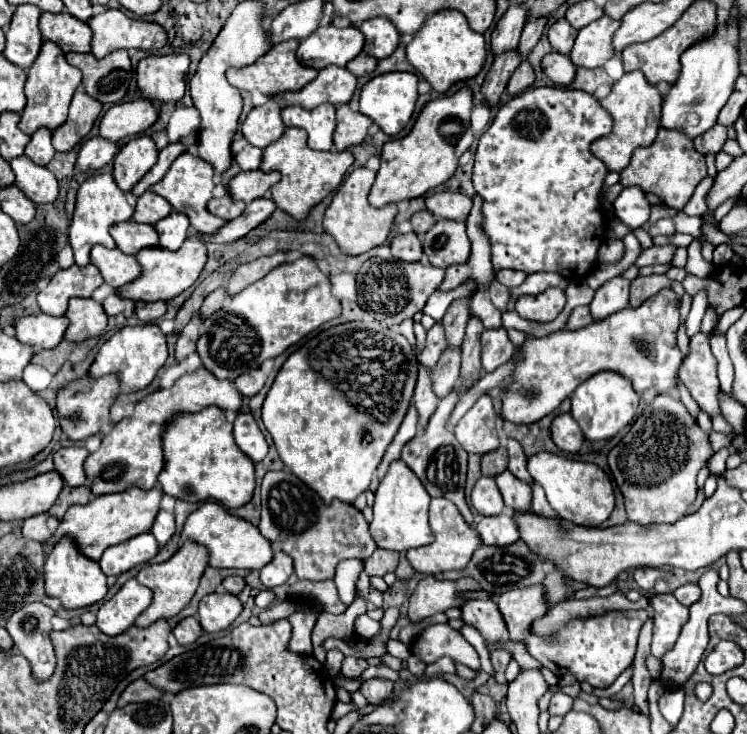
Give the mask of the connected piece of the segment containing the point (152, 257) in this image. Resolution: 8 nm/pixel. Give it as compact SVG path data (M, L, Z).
M192 231L178 251L166 251L162 247L144 247L136 253L136 259L142 265L142 275L134 283L120 287L120 295L134 301L168 301L194 285L208 261L208 251L202 235L198 231Z

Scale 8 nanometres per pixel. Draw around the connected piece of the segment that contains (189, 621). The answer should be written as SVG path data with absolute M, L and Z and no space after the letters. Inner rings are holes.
M186 617L176 625L176 629L172 633L180 645L190 645L202 635L202 627L200 627L196 617Z

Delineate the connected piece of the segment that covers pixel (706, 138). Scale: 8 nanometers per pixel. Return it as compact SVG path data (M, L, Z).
M716 125L716 127L712 127L710 131L706 131L704 135L700 135L700 137L694 139L694 149L696 149L698 153L702 153L702 155L708 155L708 153L718 155L718 153L722 151L722 145L724 145L726 139L728 139L726 127Z

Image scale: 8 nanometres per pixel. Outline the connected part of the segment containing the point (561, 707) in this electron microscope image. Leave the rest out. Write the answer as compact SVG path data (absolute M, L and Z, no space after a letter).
M556 692L550 699L548 711L550 711L550 715L566 715L572 709L572 703L574 703L572 697L568 697L562 692Z

